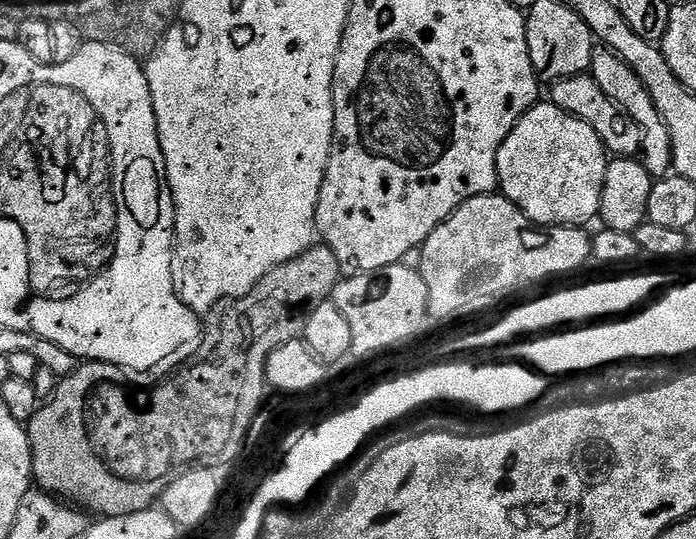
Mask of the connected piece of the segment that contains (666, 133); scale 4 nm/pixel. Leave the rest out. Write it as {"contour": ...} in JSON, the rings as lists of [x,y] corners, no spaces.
{"contour":[[[603,46],[593,47],[590,75],[606,93],[606,98],[610,98],[610,102],[614,102],[622,111],[630,114],[630,118],[634,118],[634,122],[638,122],[638,126],[642,130],[642,146],[638,153],[640,163],[646,166],[646,170],[654,178],[669,175],[673,171],[670,130],[666,130],[666,126],[654,106],[654,98],[650,98],[650,90],[646,90],[646,86],[642,86],[642,78],[638,78],[638,74],[634,74],[634,70],[630,70],[630,66],[622,57],[616,55],[612,49]]]}

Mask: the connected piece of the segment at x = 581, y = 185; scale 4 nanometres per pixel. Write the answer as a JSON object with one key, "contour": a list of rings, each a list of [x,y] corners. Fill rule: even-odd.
{"contour":[[[538,102],[498,150],[498,188],[537,226],[588,226],[600,214],[609,159],[604,143],[586,122],[556,104]]]}

